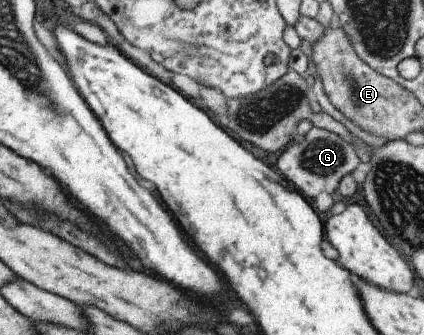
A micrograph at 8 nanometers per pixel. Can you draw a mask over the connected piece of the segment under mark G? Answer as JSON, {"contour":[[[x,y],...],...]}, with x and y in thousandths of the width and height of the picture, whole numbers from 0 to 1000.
{"contour":[[[736,379],[710,424],[686,424],[660,454],[653,472],[653,507],[719,591],[743,594],[755,573],[776,582],[790,573],[804,531],[835,510],[847,487],[830,436],[795,400]]]}

